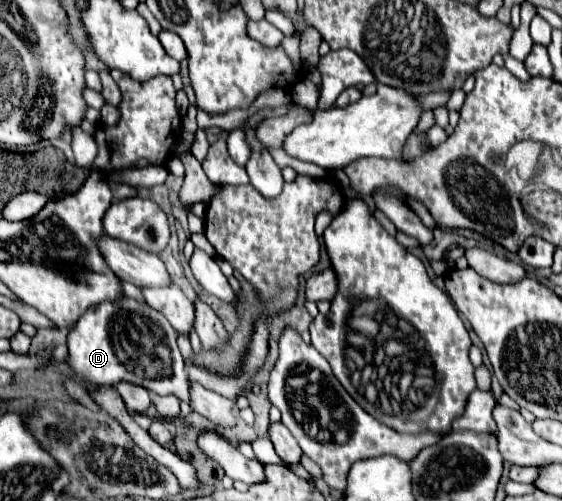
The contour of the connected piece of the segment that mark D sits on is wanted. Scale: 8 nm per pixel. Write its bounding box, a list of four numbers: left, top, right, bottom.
[67,296,189,400]

